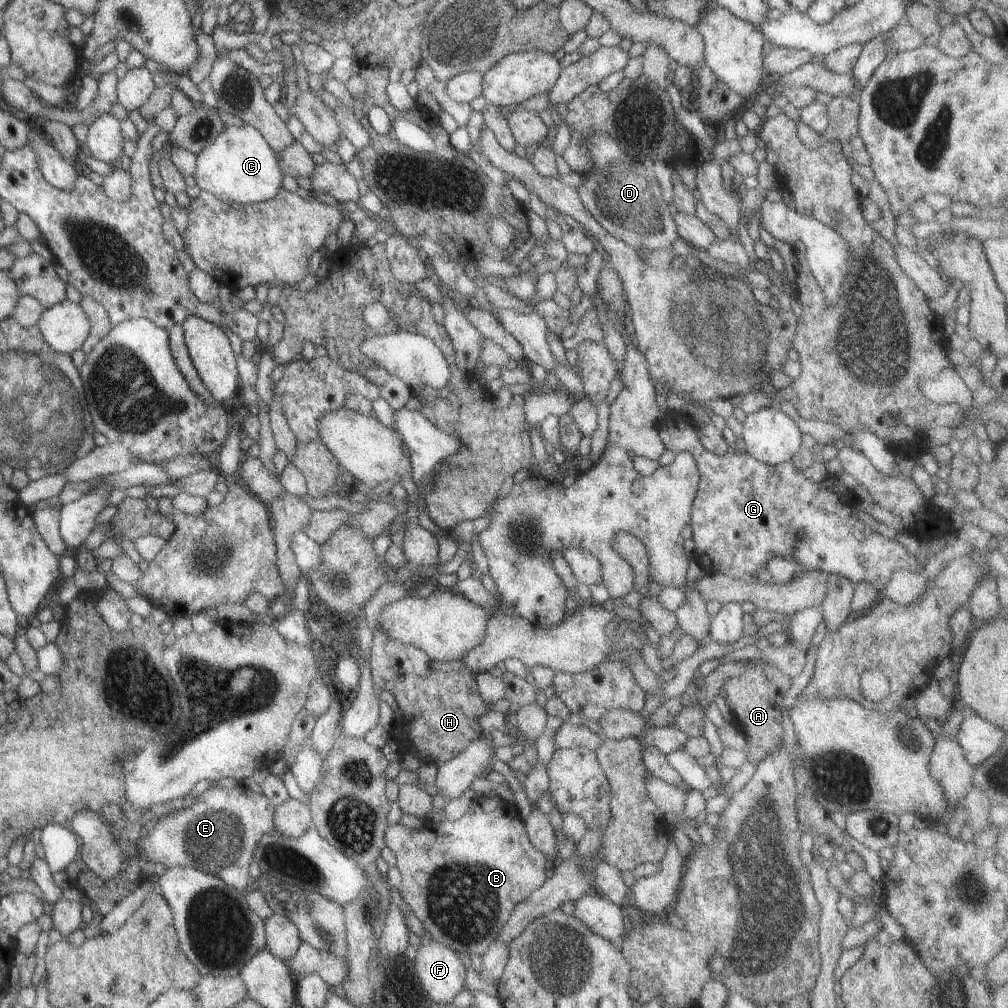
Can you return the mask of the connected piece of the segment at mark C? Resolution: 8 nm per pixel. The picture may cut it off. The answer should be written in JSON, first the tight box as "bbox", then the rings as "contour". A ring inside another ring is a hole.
{"bbox":[193,126,284,205],"contour":[[[225,126],[224,130],[196,156],[193,179],[200,191],[206,191],[221,202],[245,205],[270,200],[282,189],[284,176],[278,165],[278,156],[267,145],[253,126],[241,128]]]}

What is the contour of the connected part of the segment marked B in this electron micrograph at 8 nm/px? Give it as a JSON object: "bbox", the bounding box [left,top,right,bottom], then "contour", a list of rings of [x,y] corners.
{"bbox":[384,796,549,956],"contour":[[[483,796],[475,798],[463,816],[454,822],[428,823],[417,832],[399,823],[385,828],[384,844],[395,855],[395,868],[400,875],[399,895],[421,922],[425,930],[422,939],[429,936],[454,952],[481,956],[495,941],[495,934],[517,902],[527,898],[546,880],[549,866],[545,856],[529,843],[522,820],[508,817],[506,804],[497,796]]]}

